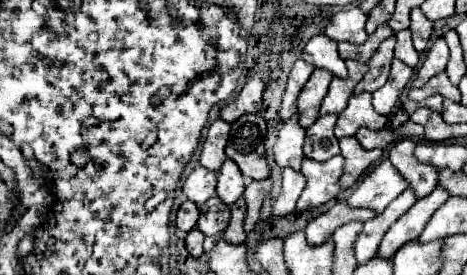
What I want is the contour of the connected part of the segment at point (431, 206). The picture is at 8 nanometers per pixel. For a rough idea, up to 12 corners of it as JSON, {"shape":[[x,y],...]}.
{"shape":[[435,187],[385,233],[379,257],[421,235],[431,215],[451,195]]}

